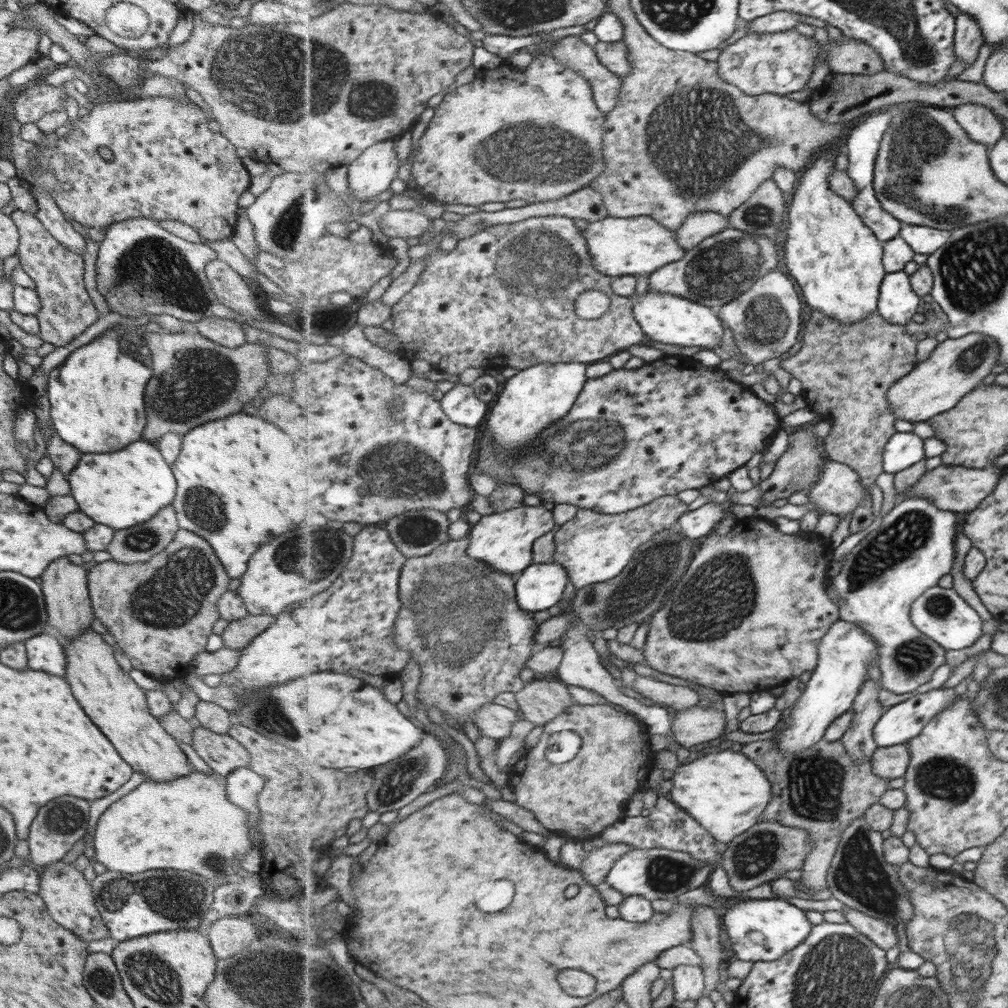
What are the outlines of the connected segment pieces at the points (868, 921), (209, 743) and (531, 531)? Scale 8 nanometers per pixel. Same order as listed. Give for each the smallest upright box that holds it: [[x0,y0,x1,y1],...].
[[842,907,897,950],[190,725,250,778],[467,505,558,575]]

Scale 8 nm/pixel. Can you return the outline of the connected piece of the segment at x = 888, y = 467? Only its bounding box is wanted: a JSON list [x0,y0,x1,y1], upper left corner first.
[884,432,926,474]

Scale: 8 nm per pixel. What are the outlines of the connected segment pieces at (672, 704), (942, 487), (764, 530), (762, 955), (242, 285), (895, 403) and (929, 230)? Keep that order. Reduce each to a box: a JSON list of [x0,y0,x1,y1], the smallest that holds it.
[[632,676,702,711],[895,464,1004,515],[643,518,841,694],[723,897,815,962],[204,258,272,322],[889,333,999,423],[901,225,952,255]]

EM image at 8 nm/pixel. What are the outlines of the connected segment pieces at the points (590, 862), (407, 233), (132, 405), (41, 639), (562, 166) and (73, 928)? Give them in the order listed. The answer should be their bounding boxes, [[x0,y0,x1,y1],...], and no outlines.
[[578,843,635,887],[377,210,431,238],[46,324,151,452],[24,630,65,676],[410,53,607,207],[36,861,109,942]]

